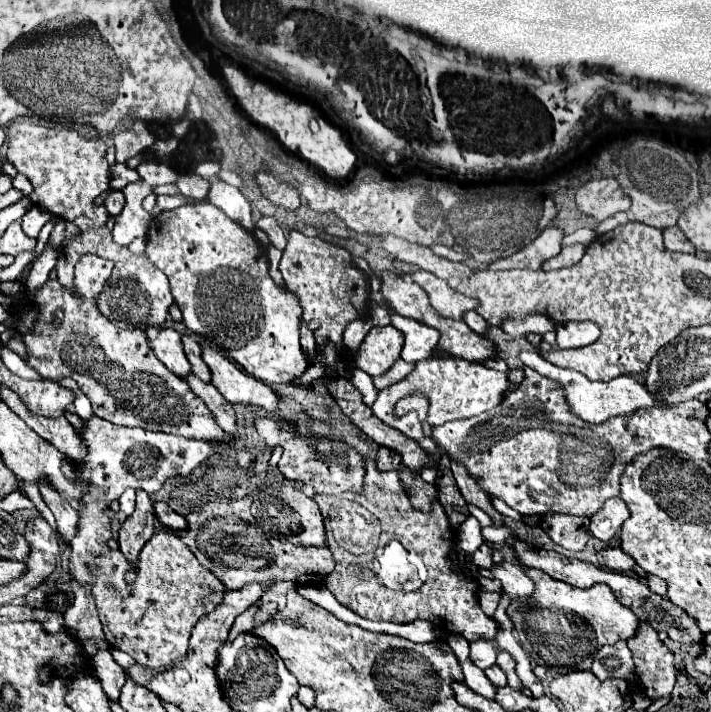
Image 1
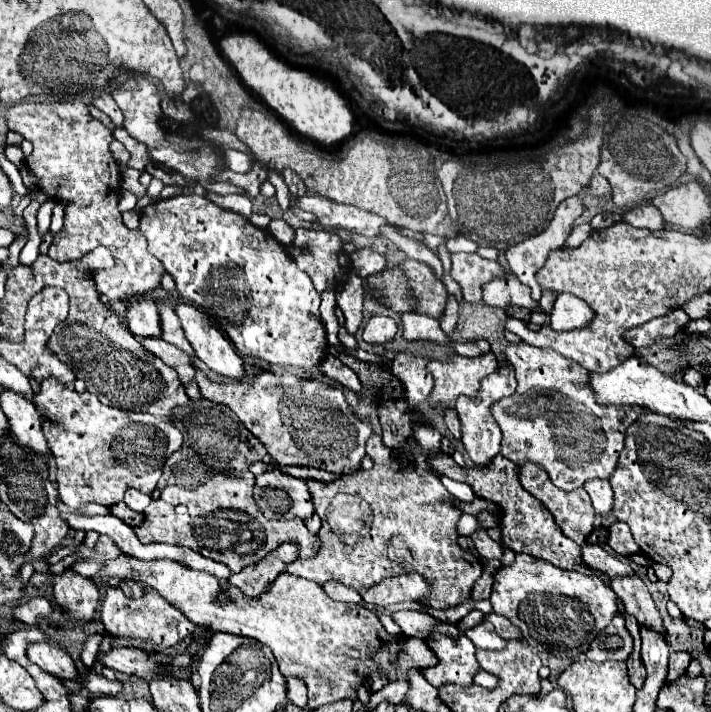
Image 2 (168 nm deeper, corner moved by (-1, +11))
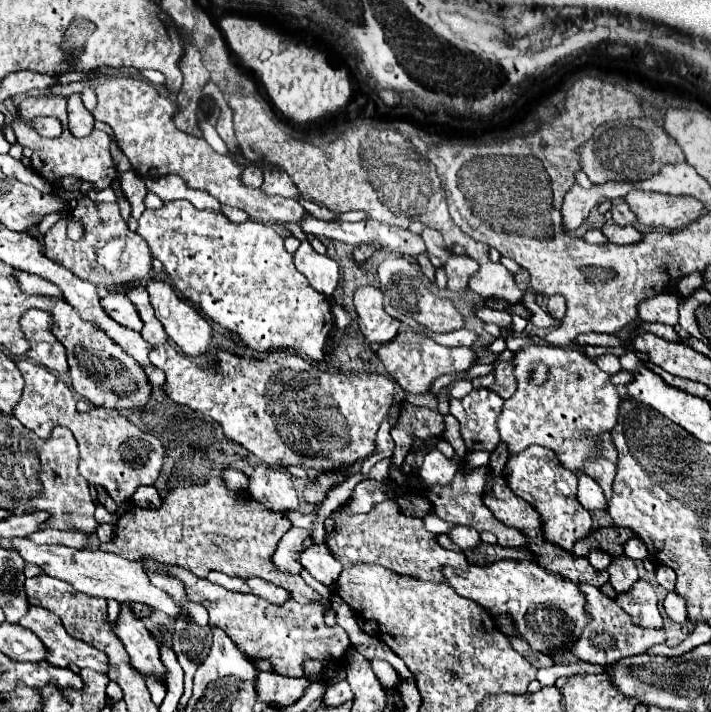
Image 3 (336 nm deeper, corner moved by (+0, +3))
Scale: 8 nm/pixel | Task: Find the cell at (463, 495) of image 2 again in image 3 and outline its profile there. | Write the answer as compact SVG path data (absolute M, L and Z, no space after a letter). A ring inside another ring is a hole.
M475 451L473 453L467 453L465 455L465 465L463 466L463 473L469 472L474 468L485 466L488 464L490 453L486 451Z

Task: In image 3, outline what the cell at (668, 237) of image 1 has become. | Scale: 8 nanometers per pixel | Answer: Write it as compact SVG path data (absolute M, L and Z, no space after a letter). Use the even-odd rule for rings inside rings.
M619 202L619 204L613 204L611 206L611 216L617 224L621 226L627 226L627 224L635 224L635 214L629 210L629 206L625 202Z

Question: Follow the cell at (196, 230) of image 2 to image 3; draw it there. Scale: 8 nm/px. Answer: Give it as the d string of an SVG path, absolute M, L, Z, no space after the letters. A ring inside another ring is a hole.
M173 200L165 202L159 210L147 208L139 218L137 232L147 240L151 254L163 262L171 284L183 294L183 298L195 304L221 328L239 334L249 348L261 354L285 348L299 352L311 362L323 360L325 340L329 338L335 326L331 304L327 296L317 292L307 282L307 278L295 268L293 254L285 250L283 238L273 230L271 224L255 220L235 224L227 220L221 212L215 214L207 210L197 210L187 200Z

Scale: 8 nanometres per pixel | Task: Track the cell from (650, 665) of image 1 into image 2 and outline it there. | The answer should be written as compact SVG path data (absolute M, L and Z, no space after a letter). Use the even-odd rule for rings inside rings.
M626 576L624 580L612 580L610 588L624 602L624 610L628 616L634 616L640 626L654 628L664 634L664 624L658 614L658 608L648 592L648 586L638 576Z

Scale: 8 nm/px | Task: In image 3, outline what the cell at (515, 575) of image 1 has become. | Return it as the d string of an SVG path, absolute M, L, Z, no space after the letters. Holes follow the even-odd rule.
M461 524L453 526L453 528L447 532L447 536L449 536L451 542L455 542L461 550L475 548L475 546L481 542L481 540L479 540L479 532L477 532L475 528L471 528L471 526L461 526Z

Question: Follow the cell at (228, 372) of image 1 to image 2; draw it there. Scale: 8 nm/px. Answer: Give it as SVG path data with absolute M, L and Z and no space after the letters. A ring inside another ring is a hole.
M178 304L176 314L182 322L186 338L196 350L198 360L224 378L242 380L246 376L244 360L236 354L230 340L226 340L224 334L214 328L198 308L190 304Z

